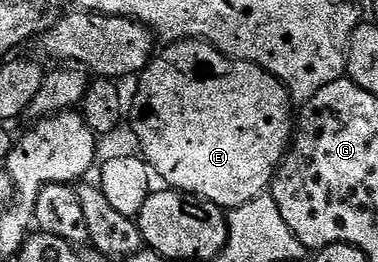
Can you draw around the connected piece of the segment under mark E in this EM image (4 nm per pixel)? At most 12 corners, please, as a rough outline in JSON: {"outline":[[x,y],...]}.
{"outline":[[201,40],[151,58],[137,149],[231,212],[271,189],[292,99]]}

